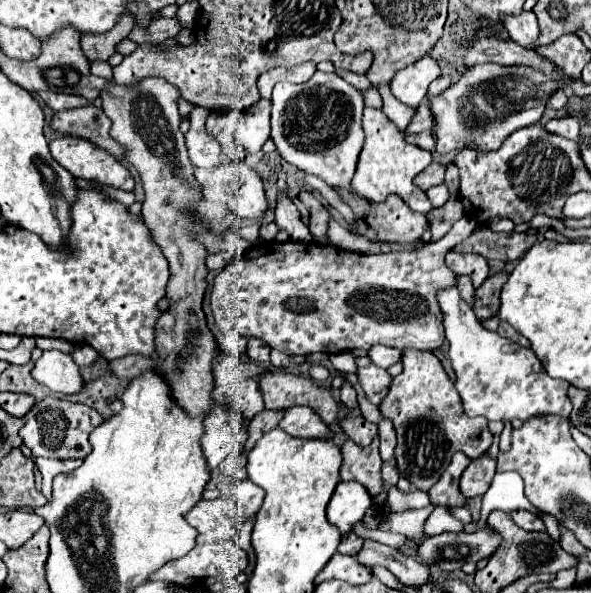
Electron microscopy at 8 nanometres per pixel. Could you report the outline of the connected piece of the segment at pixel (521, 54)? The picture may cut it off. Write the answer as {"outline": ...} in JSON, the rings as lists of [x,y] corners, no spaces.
{"outline":[[[481,37],[473,41],[473,45],[465,53],[465,65],[473,67],[479,63],[497,63],[497,65],[531,65],[535,69],[543,69],[545,73],[553,73],[555,69],[539,57],[533,49],[525,49],[513,41],[503,41],[499,37]]]}

